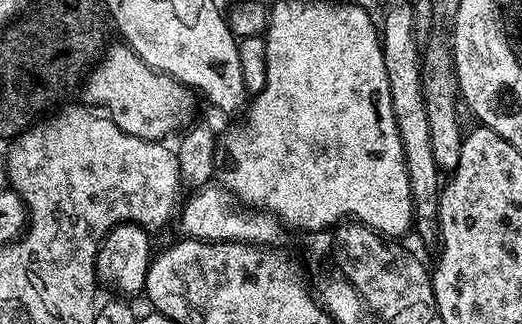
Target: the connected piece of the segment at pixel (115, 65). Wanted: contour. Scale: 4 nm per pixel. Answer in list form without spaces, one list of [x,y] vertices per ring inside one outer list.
[[[113,43],[87,72],[81,84],[82,102],[88,108],[105,113],[106,118],[115,122],[117,129],[133,137],[163,141],[178,127],[191,127],[193,119],[190,115],[195,111],[196,92],[173,77],[145,65],[145,61],[141,61],[141,57],[137,57],[126,43]]]

